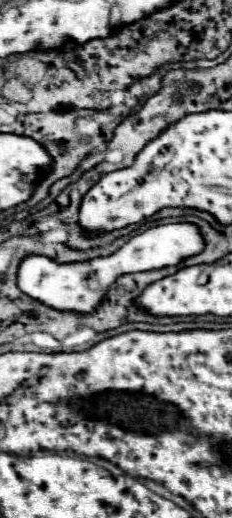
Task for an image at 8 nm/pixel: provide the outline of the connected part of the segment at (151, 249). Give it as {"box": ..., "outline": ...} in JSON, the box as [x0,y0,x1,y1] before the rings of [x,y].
{"box":[19,223,203,313],"outline":[[[167,223],[151,227],[135,237],[131,237],[119,251],[115,251],[109,257],[99,257],[85,263],[69,263],[69,265],[57,265],[49,261],[47,257],[25,257],[19,265],[19,289],[41,301],[43,305],[49,305],[59,311],[73,311],[73,313],[93,313],[99,303],[103,301],[103,295],[107,295],[107,289],[111,283],[125,273],[137,273],[137,271],[149,271],[149,269],[161,269],[167,265],[177,265],[179,261],[199,253],[203,249],[203,239],[195,225],[191,223]]]}

